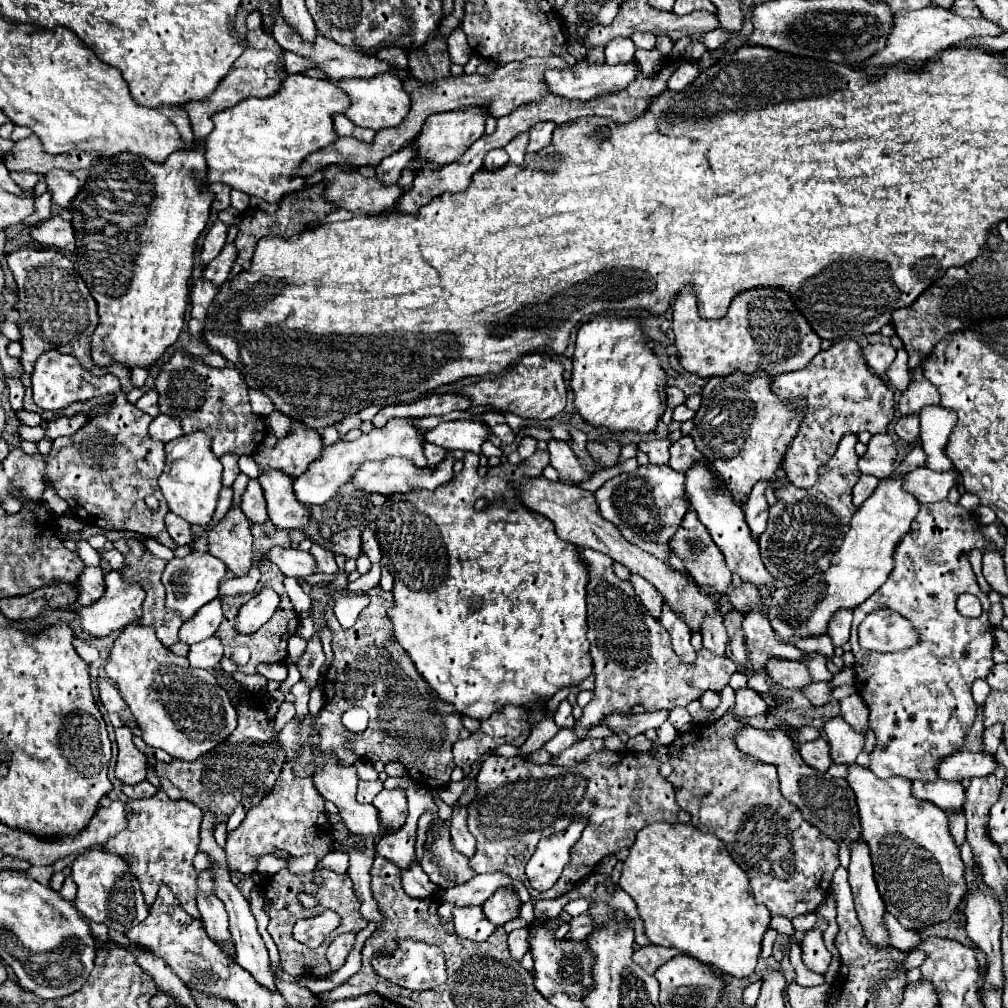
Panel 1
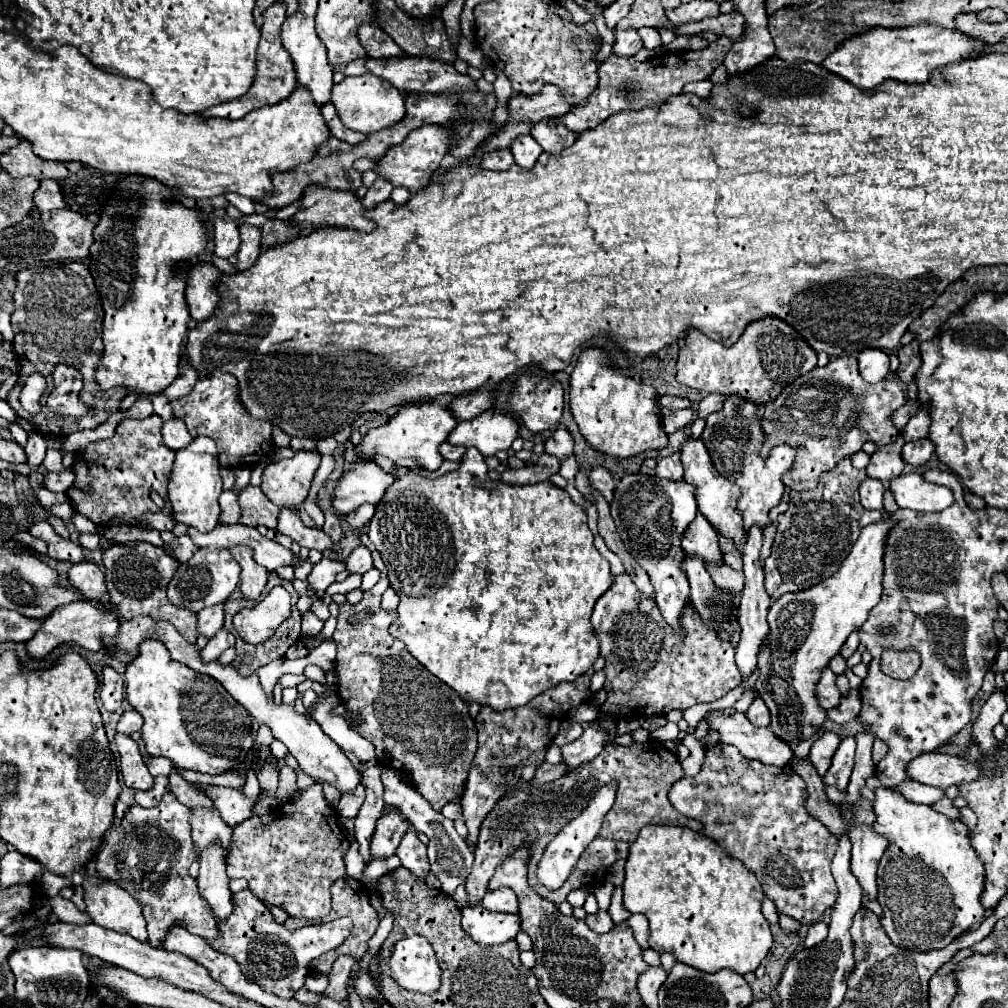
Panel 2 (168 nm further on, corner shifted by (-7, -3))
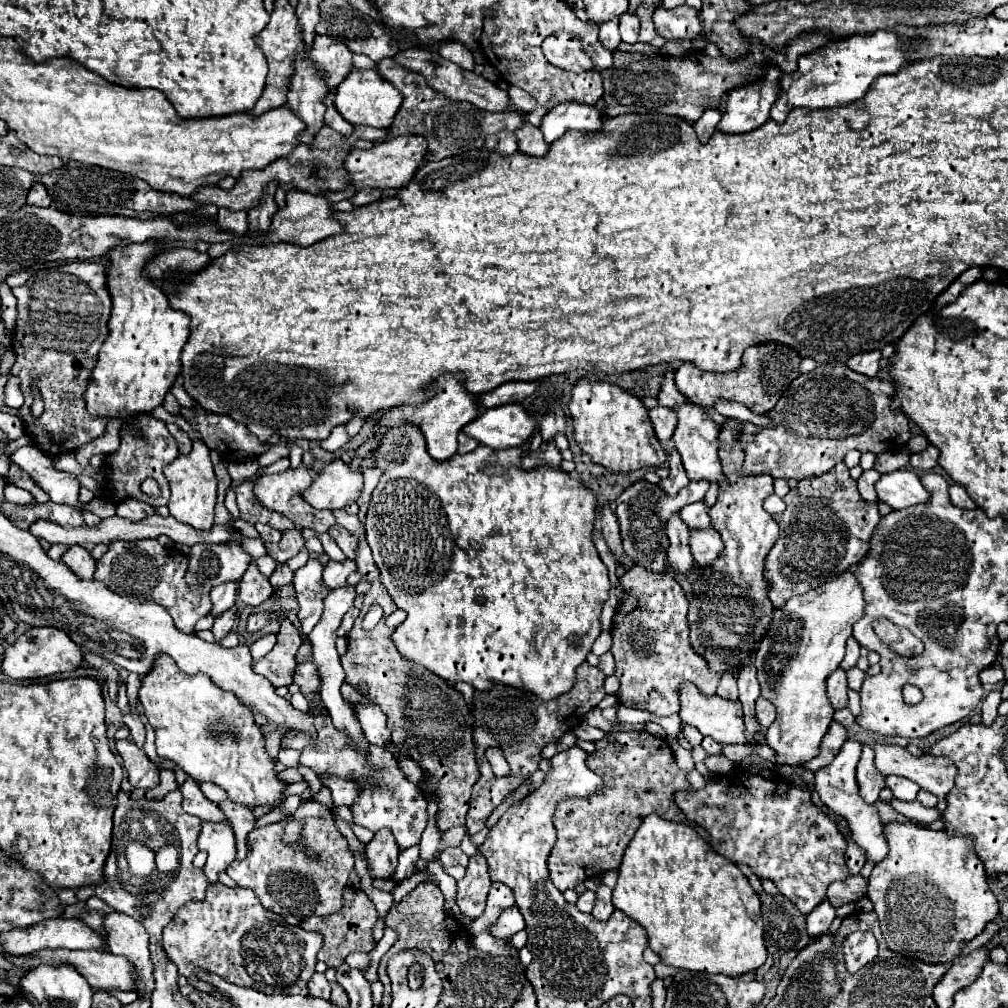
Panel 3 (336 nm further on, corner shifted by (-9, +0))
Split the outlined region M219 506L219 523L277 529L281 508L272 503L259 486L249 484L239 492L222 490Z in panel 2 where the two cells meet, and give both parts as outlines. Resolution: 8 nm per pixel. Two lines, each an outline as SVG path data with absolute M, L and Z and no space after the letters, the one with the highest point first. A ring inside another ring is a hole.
M249 484L237 492L237 502L240 506L239 525L277 529L281 508L272 503L259 486Z
M222 490L219 497L219 506L221 507L219 523L238 524L240 506L238 506L237 502L237 492Z

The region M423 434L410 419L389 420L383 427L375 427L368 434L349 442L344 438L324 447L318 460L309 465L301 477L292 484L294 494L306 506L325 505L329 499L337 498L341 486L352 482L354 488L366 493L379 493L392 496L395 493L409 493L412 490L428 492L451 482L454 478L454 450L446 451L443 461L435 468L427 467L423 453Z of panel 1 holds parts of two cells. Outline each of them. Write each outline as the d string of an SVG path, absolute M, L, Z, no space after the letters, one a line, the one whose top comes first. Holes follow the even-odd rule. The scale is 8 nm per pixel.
M410 419L389 420L383 427L375 427L368 434L362 433L360 438L349 442L344 438L324 447L324 452L318 460L309 465L301 477L292 484L294 494L306 506L325 505L329 499L337 498L341 486L352 482L361 463L387 457L398 457L410 461L417 468L427 467L427 459L423 453L423 434L414 421Z
M454 450L446 451L446 455L443 461L435 468L423 467L417 468L417 466L410 463L406 459L398 457L387 457L386 459L376 459L361 463L358 467L356 474L353 477L352 483L354 488L366 491L366 493L379 493L383 495L392 496L395 493L409 493L412 490L428 492L451 482L454 478L453 464L455 464L455 456L453 456Z

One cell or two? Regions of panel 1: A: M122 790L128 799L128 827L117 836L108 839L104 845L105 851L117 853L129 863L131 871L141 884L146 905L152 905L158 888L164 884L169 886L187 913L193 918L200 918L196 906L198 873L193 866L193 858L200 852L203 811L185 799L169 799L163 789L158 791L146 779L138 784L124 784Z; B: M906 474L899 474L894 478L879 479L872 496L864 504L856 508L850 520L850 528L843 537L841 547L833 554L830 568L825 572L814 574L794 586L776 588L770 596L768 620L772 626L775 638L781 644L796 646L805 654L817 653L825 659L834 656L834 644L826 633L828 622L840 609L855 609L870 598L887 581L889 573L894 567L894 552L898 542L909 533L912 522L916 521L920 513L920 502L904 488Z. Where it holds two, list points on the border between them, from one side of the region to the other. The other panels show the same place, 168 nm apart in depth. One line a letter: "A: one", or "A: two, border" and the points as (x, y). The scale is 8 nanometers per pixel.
A: two, border (157, 791), (144, 799), (128, 801)
B: two, border (774, 633), (786, 639), (792, 636), (826, 633)

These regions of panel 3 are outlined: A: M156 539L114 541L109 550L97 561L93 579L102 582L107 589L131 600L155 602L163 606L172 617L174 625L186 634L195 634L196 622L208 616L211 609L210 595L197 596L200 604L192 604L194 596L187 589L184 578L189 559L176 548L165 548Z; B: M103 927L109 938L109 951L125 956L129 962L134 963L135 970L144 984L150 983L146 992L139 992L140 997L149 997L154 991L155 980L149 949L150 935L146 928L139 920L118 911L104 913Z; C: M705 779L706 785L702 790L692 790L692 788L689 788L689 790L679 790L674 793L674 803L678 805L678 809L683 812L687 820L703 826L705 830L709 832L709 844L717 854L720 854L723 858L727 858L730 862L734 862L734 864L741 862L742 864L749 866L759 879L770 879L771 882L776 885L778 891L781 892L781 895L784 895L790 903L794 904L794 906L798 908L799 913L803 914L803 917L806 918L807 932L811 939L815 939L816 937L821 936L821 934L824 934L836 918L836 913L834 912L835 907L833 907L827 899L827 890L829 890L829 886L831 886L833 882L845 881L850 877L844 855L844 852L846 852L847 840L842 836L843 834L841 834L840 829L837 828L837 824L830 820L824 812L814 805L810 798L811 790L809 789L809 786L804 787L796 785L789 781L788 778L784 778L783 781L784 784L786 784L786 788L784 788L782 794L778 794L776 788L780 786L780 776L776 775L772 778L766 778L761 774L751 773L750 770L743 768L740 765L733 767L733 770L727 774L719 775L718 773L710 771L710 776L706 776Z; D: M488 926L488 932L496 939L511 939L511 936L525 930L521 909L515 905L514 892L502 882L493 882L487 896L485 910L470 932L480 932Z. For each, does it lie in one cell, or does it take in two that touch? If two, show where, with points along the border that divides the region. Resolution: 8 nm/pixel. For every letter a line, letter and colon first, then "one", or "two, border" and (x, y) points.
A: one
B: one
C: two, border (827, 899), (823, 900), (805, 917)
D: two, border (514, 905), (506, 907), (488, 926)

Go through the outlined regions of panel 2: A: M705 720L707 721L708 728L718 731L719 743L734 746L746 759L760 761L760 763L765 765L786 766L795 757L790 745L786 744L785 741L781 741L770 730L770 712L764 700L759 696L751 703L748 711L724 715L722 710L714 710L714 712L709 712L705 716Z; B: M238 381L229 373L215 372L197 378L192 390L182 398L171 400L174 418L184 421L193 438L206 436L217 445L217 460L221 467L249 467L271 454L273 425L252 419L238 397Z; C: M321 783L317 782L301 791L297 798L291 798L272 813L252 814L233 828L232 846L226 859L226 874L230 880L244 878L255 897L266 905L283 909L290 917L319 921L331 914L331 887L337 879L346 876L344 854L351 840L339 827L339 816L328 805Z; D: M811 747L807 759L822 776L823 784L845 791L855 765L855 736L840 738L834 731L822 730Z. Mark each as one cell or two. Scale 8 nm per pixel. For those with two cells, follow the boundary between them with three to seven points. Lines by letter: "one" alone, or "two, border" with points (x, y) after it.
A: two, border (745, 711), (745, 715), (754, 724), (768, 728)
B: one
C: one
D: two, border (841, 738), (831, 757), (827, 771), (822, 776)

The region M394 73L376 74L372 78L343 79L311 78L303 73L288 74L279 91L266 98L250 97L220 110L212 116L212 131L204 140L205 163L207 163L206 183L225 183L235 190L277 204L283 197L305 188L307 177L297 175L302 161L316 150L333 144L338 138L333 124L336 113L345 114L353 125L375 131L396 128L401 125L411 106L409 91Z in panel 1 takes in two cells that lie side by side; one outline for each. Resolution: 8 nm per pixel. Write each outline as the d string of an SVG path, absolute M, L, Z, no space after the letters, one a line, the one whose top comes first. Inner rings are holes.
M394 73L376 74L372 78L343 79L336 83L350 100L350 108L345 112L345 117L349 118L353 125L375 131L396 128L409 113L409 91L404 89L404 83Z
M286 73L273 96L247 98L211 117L212 131L204 140L207 185L222 182L277 204L285 195L305 188L307 177L297 175L302 161L337 140L333 116L345 114L348 108L347 94L333 79Z

